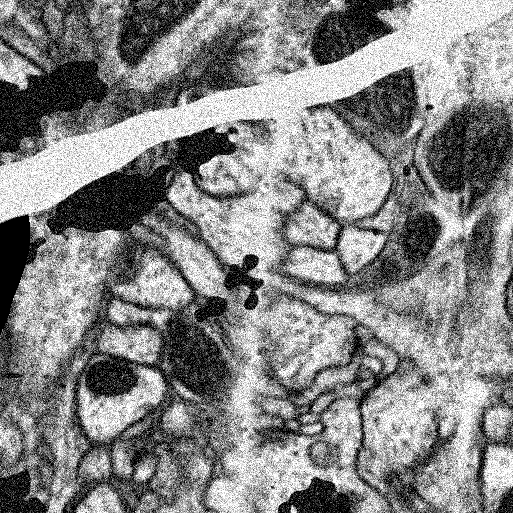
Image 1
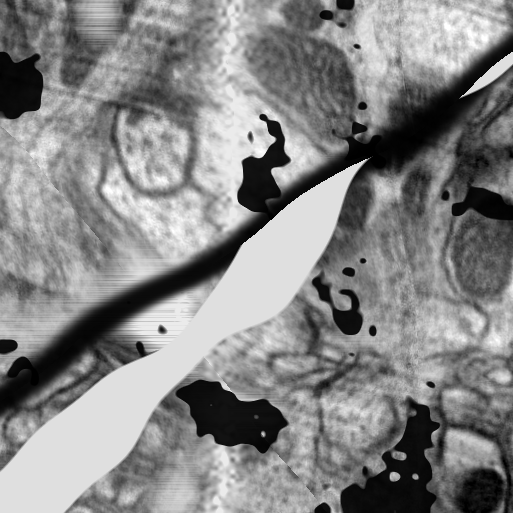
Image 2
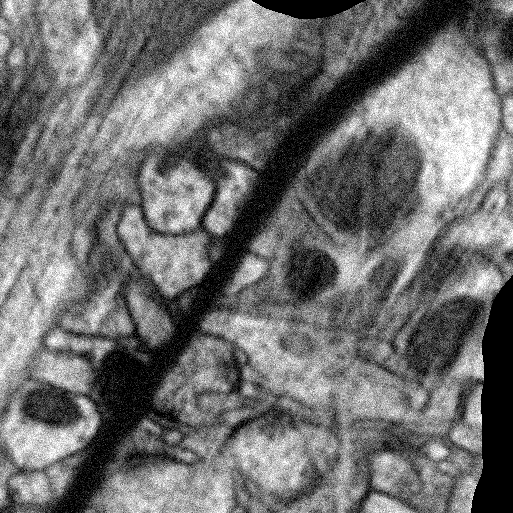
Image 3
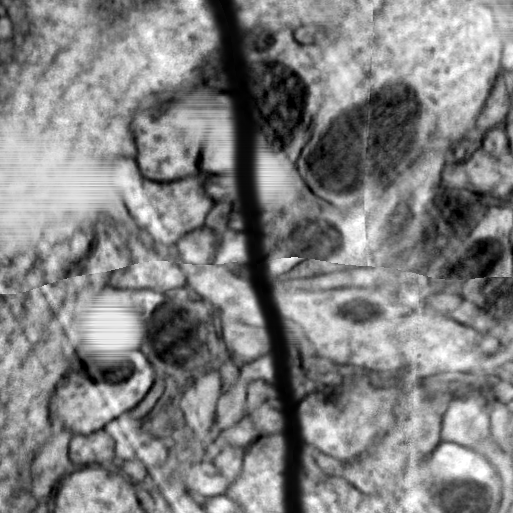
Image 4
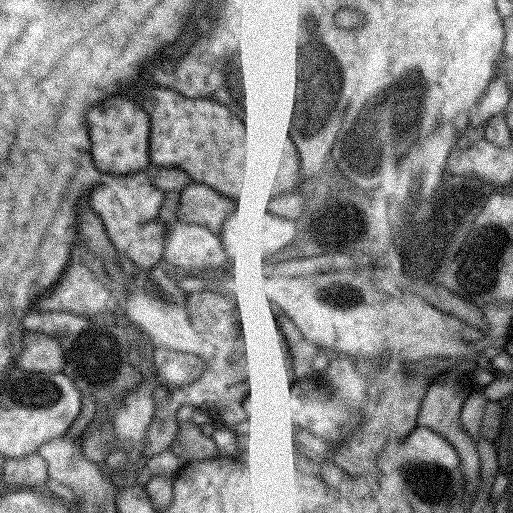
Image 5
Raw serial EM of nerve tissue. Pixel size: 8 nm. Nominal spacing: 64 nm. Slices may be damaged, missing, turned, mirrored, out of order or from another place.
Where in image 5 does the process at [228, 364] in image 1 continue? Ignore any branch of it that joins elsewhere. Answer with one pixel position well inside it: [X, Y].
[96, 355]

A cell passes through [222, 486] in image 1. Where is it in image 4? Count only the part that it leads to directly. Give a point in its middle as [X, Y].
[206, 480]

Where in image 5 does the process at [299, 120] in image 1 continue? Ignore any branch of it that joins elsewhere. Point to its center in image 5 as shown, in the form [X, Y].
[204, 138]

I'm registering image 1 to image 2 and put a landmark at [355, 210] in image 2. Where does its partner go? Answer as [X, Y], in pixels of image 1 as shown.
[422, 245]

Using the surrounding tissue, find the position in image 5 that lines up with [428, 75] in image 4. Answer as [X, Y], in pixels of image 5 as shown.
[437, 62]

